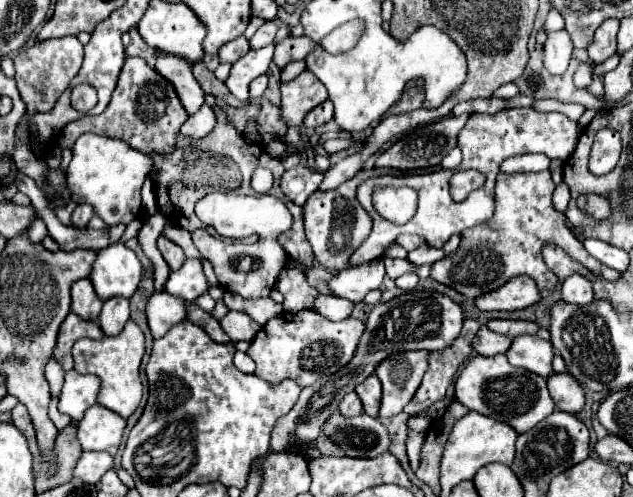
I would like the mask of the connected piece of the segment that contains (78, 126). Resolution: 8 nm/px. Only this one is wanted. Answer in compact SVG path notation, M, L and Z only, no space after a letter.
M130 56L120 72L120 78L118 78L118 84L116 84L116 90L112 94L108 108L98 116L86 114L80 120L66 124L58 136L58 146L72 148L80 134L92 132L100 136L120 138L128 146L142 150L142 152L152 152L152 150L172 152L180 126L186 118L188 114L186 110L182 110L182 102L178 102L178 94L174 94L174 86L170 86L170 82L162 78L162 74L150 68L144 58Z

